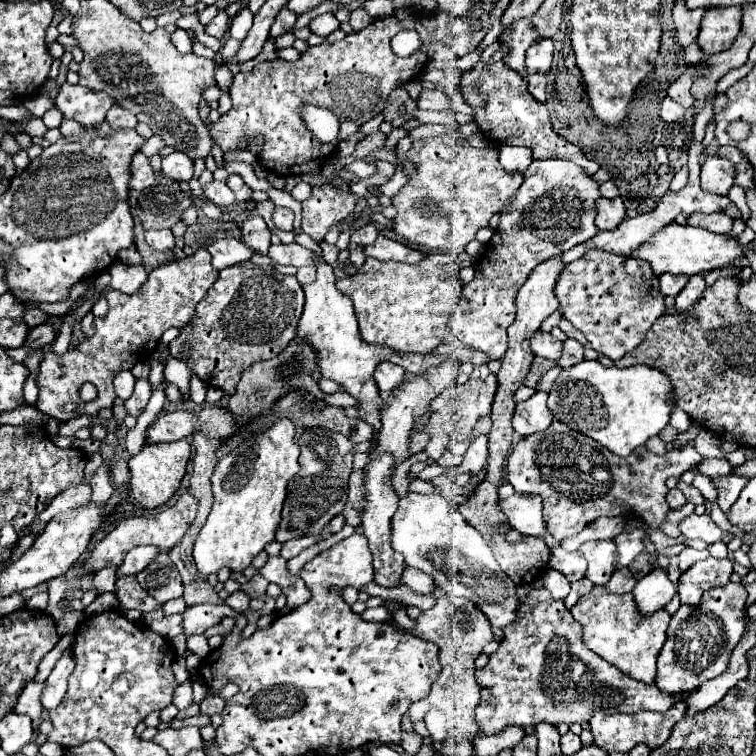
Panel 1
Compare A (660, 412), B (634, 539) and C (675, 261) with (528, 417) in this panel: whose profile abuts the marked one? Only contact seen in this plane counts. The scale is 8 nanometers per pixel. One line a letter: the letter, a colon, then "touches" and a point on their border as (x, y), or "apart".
A: touches (549, 407)
B: apart
C: apart

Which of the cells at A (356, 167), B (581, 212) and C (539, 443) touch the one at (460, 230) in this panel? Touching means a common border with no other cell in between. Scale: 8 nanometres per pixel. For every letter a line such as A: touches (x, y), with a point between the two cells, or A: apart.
A: apart
B: touches (514, 194)
C: apart

